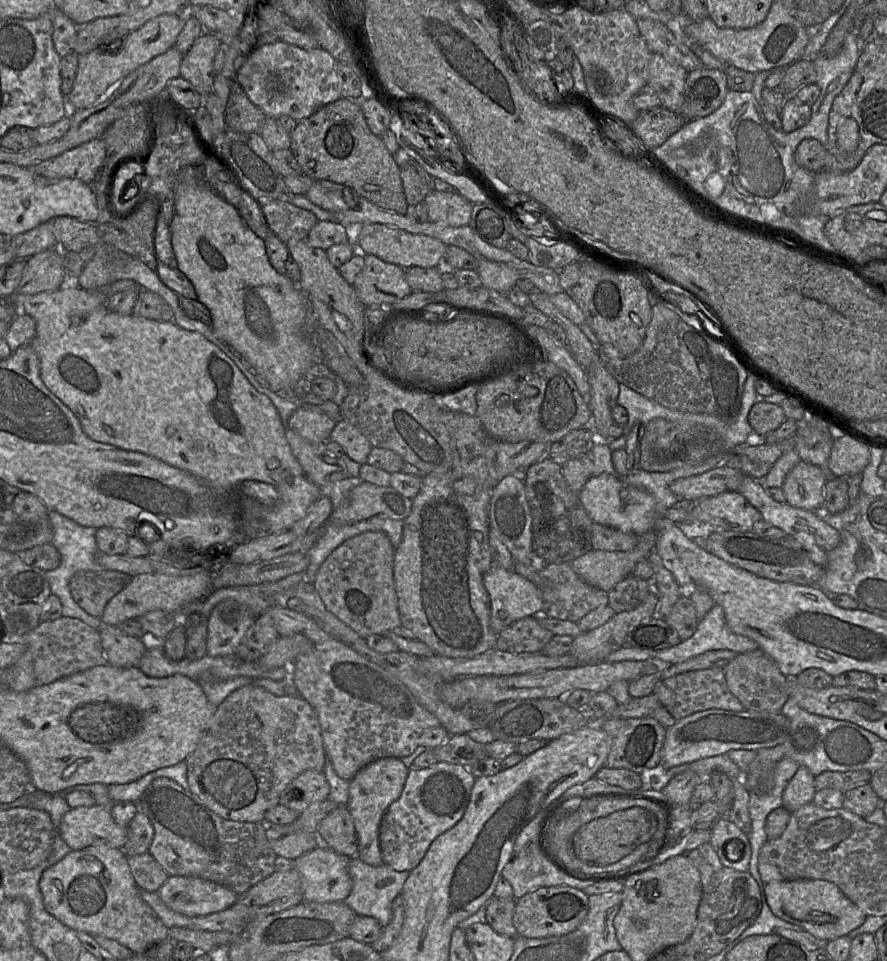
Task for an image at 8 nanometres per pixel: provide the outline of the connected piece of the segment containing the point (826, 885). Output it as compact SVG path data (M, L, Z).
M827 880L770 881L765 884L764 891L775 916L802 927L819 939L830 941L845 936L866 919L866 914L836 884Z

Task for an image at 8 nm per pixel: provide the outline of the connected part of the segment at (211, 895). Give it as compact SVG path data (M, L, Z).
M169 876L157 893L169 908L190 917L229 908L239 896L227 886L196 876Z

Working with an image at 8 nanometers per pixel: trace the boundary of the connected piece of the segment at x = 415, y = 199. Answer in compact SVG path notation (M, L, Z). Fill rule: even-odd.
M408 160L399 167L405 198L409 207L422 202L434 190L433 177L415 160Z

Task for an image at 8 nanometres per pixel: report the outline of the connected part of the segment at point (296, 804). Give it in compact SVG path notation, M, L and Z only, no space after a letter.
M306 770L288 783L279 798L279 805L302 813L311 804L327 799L330 786L323 771Z

